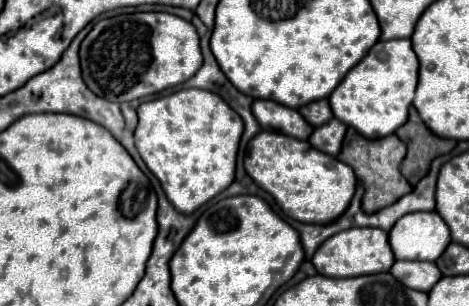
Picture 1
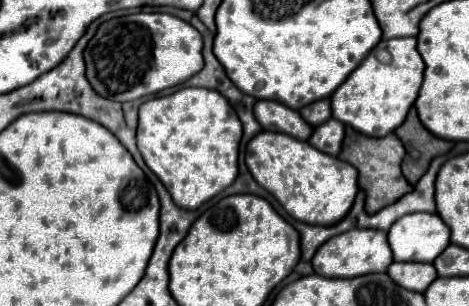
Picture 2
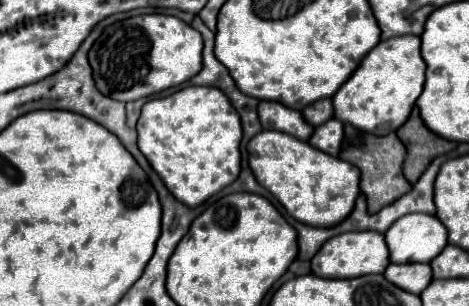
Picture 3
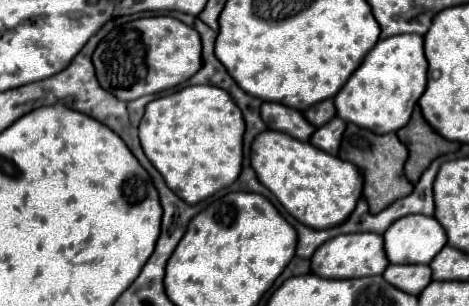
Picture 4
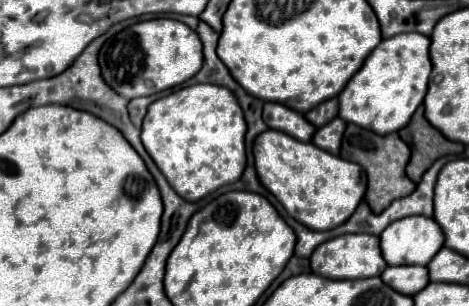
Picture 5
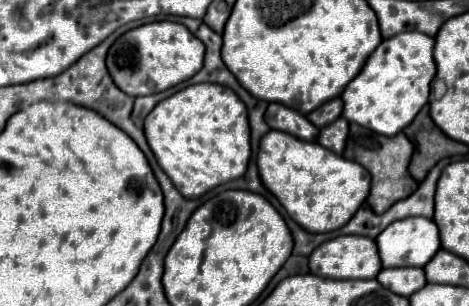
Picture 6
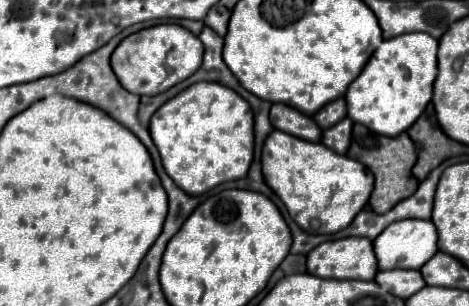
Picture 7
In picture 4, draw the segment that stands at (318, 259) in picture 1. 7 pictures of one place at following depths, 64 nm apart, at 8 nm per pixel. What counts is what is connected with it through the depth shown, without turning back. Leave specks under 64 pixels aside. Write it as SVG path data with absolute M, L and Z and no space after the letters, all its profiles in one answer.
M342 234L324 242L312 256L312 272L322 278L364 278L382 274L388 258L378 234Z

